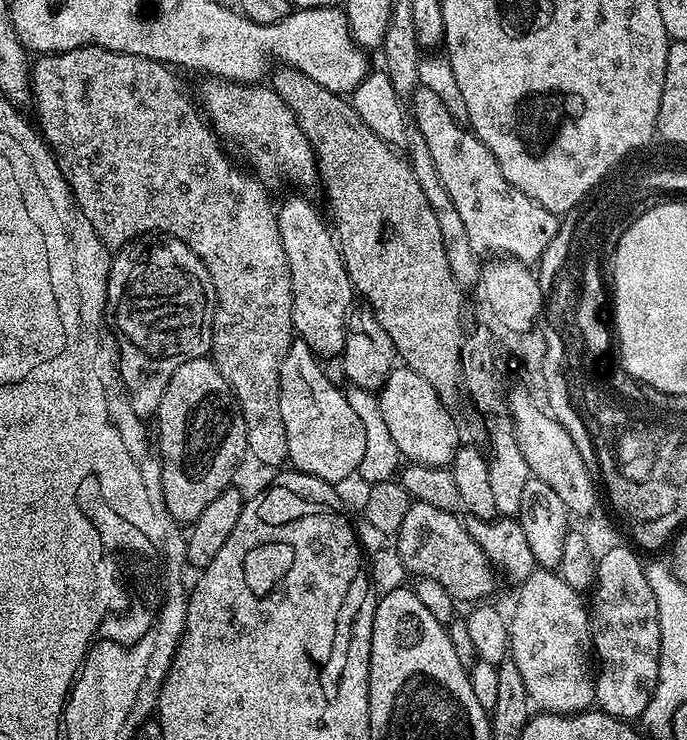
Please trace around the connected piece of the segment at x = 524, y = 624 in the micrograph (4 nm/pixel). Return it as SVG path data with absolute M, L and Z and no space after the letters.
M541 568L533 571L526 582L519 585L517 592L514 612L508 620L509 649L510 658L521 671L529 703L537 711L560 715L576 715L587 711L595 703L595 677L592 667L591 617L583 595L567 586L557 571Z

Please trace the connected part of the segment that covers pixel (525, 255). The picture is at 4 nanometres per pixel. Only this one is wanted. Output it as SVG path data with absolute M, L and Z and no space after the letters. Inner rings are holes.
M416 89L410 99L410 116L430 146L434 166L462 218L474 252L492 252L488 254L496 258L521 260L527 265L539 261L560 228L557 213L546 210L546 206L510 186L510 182L506 182L506 174L498 170L494 154L490 154L475 132L453 118L434 90Z

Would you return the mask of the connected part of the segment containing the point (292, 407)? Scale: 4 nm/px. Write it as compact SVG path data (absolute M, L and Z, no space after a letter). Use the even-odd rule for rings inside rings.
M293 339L280 371L280 405L282 422L286 422L286 446L291 467L314 478L322 478L328 484L340 486L347 476L355 477L360 471L362 454L366 451L366 426L362 426L358 414L350 407L345 389L330 382L324 373L324 365L314 350L302 339Z

